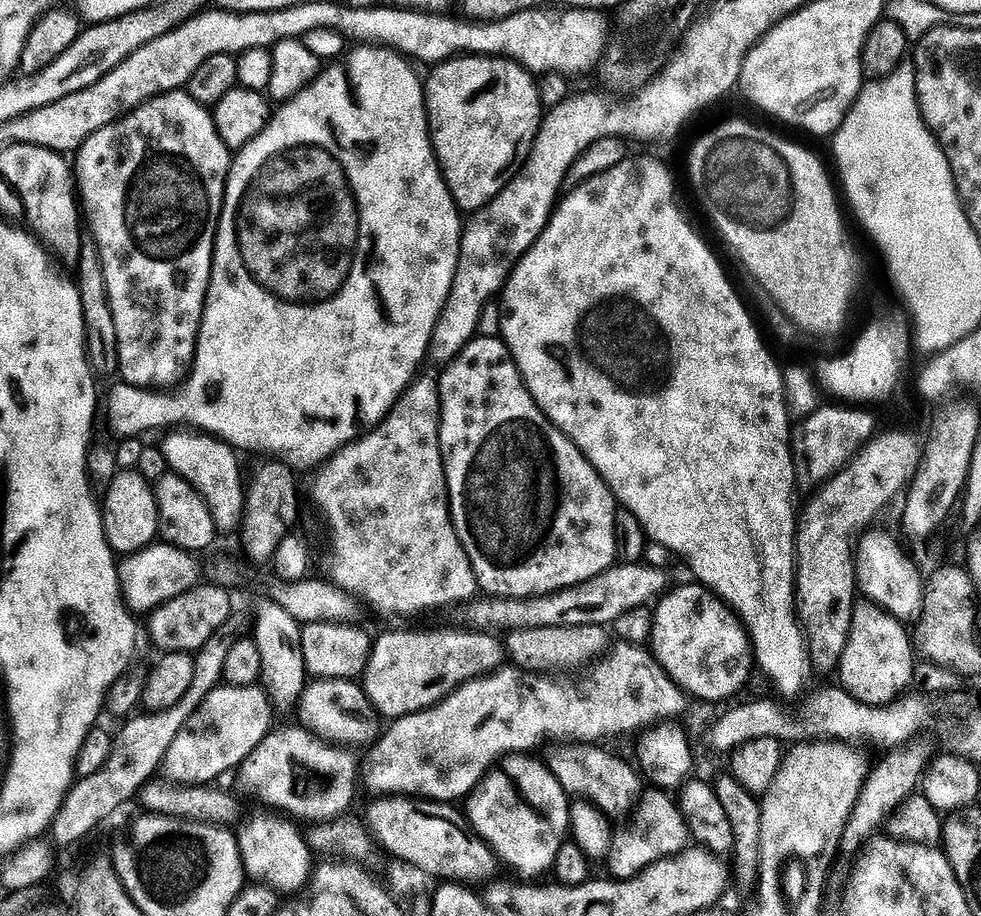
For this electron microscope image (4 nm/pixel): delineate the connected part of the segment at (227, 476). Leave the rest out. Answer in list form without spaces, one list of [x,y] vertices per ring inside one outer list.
[[[176,430],[165,436],[168,437],[159,441],[158,447],[162,450],[169,469],[175,475],[186,478],[186,482],[190,482],[190,486],[202,494],[221,533],[230,531],[232,527],[235,529],[244,510],[246,495],[246,480],[240,477],[237,449],[211,434],[201,434],[196,430]]]

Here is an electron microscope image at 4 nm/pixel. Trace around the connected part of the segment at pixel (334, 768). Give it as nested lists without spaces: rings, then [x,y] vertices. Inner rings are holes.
[[[277,727],[266,738],[262,738],[262,742],[240,765],[240,780],[250,795],[257,796],[262,803],[272,808],[285,808],[289,812],[285,813],[297,821],[308,820],[309,825],[314,825],[341,819],[352,804],[352,790],[356,786],[356,775],[359,772],[361,775],[362,764],[360,766],[356,761],[352,753],[355,751],[351,747],[329,744],[307,728],[295,727]],[[307,776],[325,776],[328,779],[324,796],[308,792],[307,786],[303,784]]]

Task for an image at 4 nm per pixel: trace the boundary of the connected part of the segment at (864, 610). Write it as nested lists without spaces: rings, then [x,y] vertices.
[[[857,603],[856,609],[852,612],[852,629],[850,638],[846,642],[846,650],[840,659],[838,669],[839,683],[858,702],[868,707],[884,707],[893,704],[901,699],[909,691],[912,679],[916,676],[916,656],[912,653],[912,640],[901,621],[895,620],[889,612],[871,603]]]

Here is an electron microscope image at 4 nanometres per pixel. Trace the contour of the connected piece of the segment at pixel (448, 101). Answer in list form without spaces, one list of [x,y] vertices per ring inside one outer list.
[[[475,54],[445,60],[435,65],[431,72],[432,77],[426,80],[424,105],[428,107],[428,131],[432,133],[432,148],[440,164],[440,173],[448,183],[457,208],[468,214],[479,212],[508,185],[518,165],[527,161],[532,153],[532,143],[542,123],[537,81],[533,73],[512,60]]]

